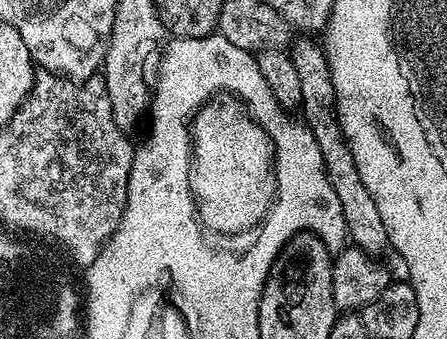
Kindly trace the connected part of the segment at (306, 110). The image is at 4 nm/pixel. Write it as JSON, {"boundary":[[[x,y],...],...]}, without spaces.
{"boundary":[[[295,39],[288,52],[290,61],[296,66],[296,75],[300,78],[300,96],[302,98],[300,116],[303,116],[301,116],[301,119],[304,121],[306,127],[310,129],[310,133],[316,138],[316,142],[322,151],[324,166],[328,174],[328,182],[332,182],[332,190],[336,190],[336,198],[340,198],[340,210],[344,214],[346,234],[349,241],[353,244],[353,247],[359,248],[367,256],[378,258],[381,257],[381,252],[384,250],[387,251],[388,248],[384,218],[380,218],[380,210],[376,210],[376,202],[372,202],[372,194],[368,194],[368,186],[364,186],[364,182],[360,178],[360,170],[356,170],[356,158],[352,158],[352,150],[348,141],[344,138],[342,127],[334,111],[336,96],[334,94],[334,87],[332,86],[332,74],[326,61],[326,54],[323,45],[319,41],[317,44],[314,40],[317,39]]]}

